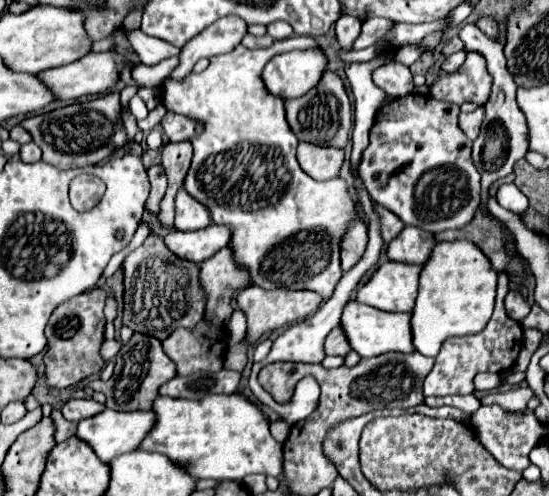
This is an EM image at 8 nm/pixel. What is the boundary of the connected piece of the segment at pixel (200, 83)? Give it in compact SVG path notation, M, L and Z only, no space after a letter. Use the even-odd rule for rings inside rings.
M311 36L275 40L269 48L263 50L249 50L239 44L229 54L213 56L207 70L201 74L191 72L185 80L165 78L163 106L201 124L201 132L197 132L197 136L191 140L195 154L183 188L189 192L189 196L209 208L215 224L225 224L231 228L229 248L233 252L235 264L249 272L251 284L257 284L265 290L287 286L289 290L315 290L323 298L329 298L341 280L339 240L345 232L345 224L357 218L359 212L347 194L345 180L333 178L327 182L315 182L301 170L295 158L297 136L291 132L285 120L283 100L271 96L263 86L261 70L267 60L297 48L307 50L321 46Z

